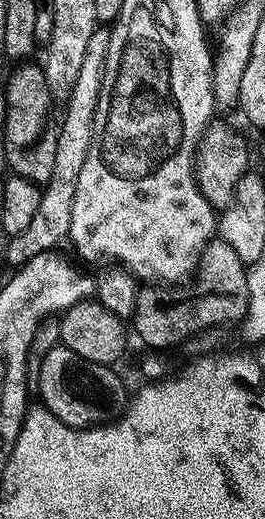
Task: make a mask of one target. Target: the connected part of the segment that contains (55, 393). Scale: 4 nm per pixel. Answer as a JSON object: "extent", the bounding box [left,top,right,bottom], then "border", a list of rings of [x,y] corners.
{"extent":[38,347,129,430],"border":[[[57,347],[49,350],[41,364],[41,382],[38,399],[42,407],[61,418],[70,428],[82,430],[114,422],[124,415],[129,404],[129,392],[114,367],[105,364],[91,364],[82,360],[73,350]]]}

